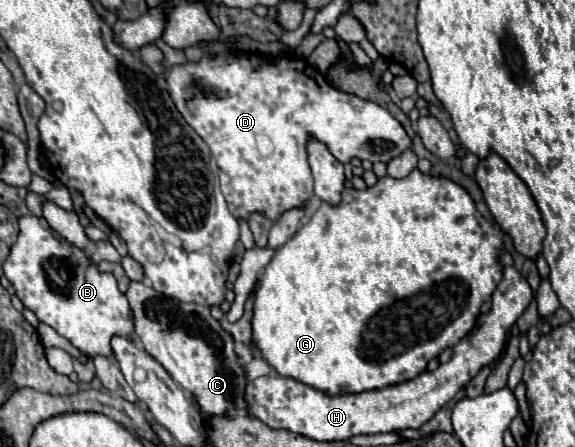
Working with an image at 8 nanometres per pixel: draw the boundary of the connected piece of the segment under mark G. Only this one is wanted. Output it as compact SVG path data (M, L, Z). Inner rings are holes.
M413 169L403 179L385 175L373 187L367 187L363 191L353 187L343 189L339 205L323 201L311 219L275 251L271 263L265 267L255 291L253 345L259 347L263 357L269 361L269 365L275 367L279 375L297 377L297 381L305 381L305 385L313 385L315 389L325 389L325 393L361 393L409 381L425 371L429 359L437 357L443 349L457 345L475 327L481 305L491 299L497 283L503 277L503 265L499 263L503 251L503 231L479 213L475 201L461 185L453 183L447 177L431 177L419 169Z

